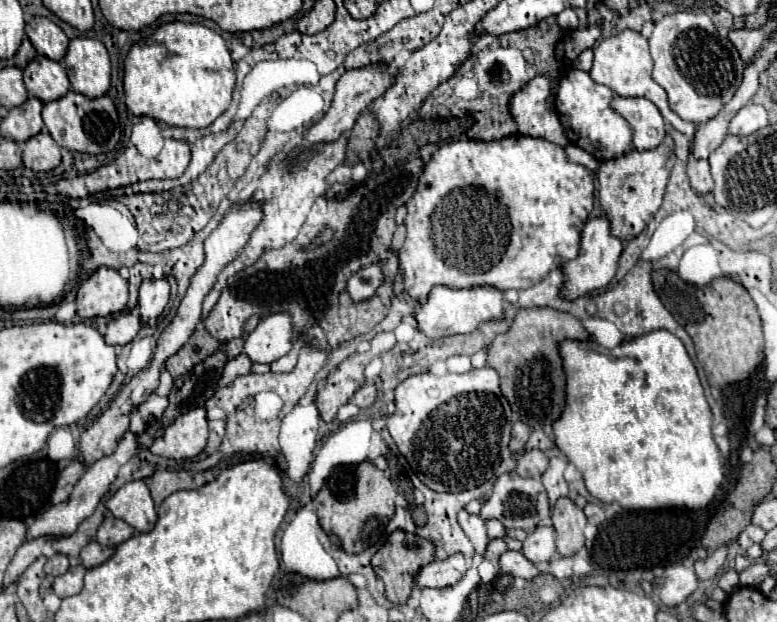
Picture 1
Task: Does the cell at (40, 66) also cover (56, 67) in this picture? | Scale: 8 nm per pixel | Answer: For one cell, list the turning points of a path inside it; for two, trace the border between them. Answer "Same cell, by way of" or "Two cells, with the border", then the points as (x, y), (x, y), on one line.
Same cell, by way of (48, 64)

